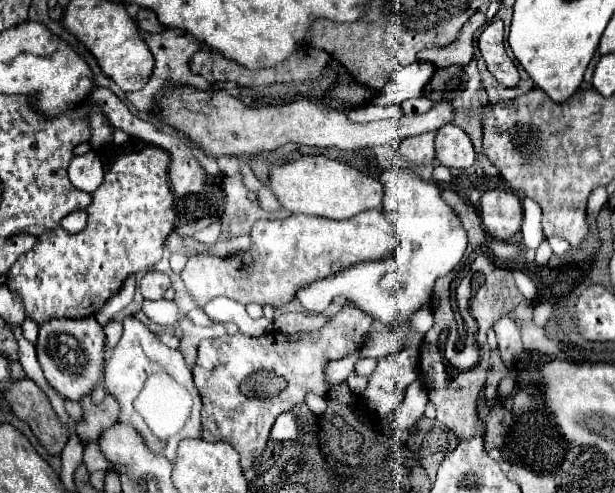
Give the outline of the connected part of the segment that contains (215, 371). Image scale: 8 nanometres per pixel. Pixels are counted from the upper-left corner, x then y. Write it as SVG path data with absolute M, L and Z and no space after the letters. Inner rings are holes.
M344 306L336 316L328 320L328 324L322 330L316 330L312 334L298 334L298 336L286 336L280 332L268 332L262 336L248 336L244 332L226 334L220 338L212 338L210 342L202 342L198 346L198 358L194 366L194 384L202 398L202 438L204 440L224 440L236 448L240 454L242 470L252 468L254 458L262 454L268 438L270 428L276 420L276 416L284 410L292 410L294 406L302 404L308 392L326 394L326 382L324 382L324 366L330 360L340 360L354 352L366 334L372 330L374 320L358 310L356 306ZM248 378L260 382L268 382L268 386L248 386Z

